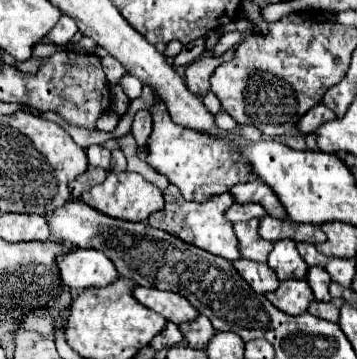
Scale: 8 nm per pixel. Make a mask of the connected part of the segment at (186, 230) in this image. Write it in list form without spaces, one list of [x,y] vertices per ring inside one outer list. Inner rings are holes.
[[[168,185],[162,191],[162,195],[164,195],[166,205],[164,205],[162,211],[148,217],[150,225],[154,225],[156,229],[162,229],[162,231],[166,231],[166,233],[190,243],[190,245],[196,245],[196,247],[212,253],[212,255],[224,257],[228,261],[236,261],[240,257],[240,249],[238,249],[238,241],[236,241],[232,223],[224,215],[226,209],[234,203],[232,193],[220,193],[220,195],[210,197],[204,203],[194,203],[194,201],[184,201],[178,187]]]

